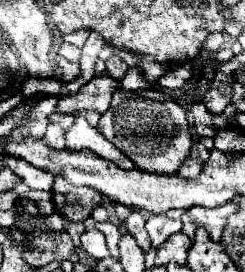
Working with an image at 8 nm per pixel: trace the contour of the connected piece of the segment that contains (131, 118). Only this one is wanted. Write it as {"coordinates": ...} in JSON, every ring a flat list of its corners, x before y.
{"coordinates":[[147,89,147,91,115,91,111,99,111,107,101,115,101,133,107,135,107,139,125,151,131,161,141,163,147,171,177,171,185,157,189,155,189,149,193,145,193,131,187,125,187,115,181,105,177,105,173,99,169,99,163,91]]}

